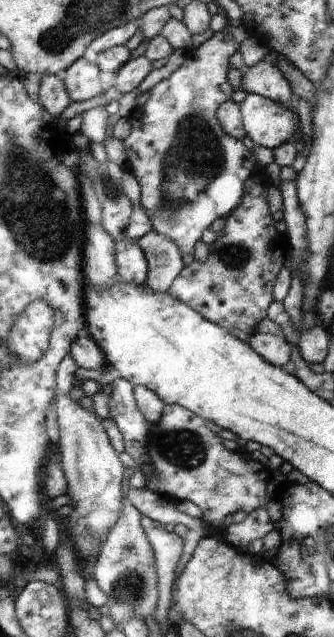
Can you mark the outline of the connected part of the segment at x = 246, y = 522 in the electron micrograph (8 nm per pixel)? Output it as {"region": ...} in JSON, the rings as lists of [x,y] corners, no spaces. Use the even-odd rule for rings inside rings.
{"region":[[[267,506],[256,508],[251,511],[240,523],[231,522],[226,528],[226,540],[234,548],[245,551],[249,542],[255,538],[263,538],[268,532],[273,530],[273,524],[267,513]]]}

